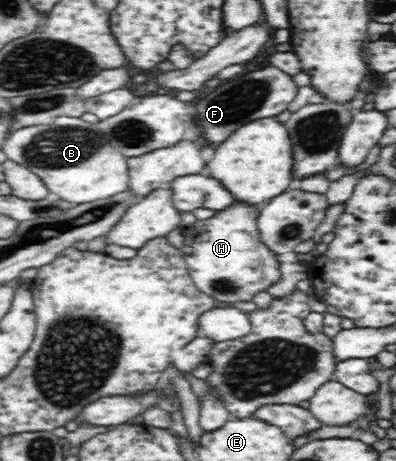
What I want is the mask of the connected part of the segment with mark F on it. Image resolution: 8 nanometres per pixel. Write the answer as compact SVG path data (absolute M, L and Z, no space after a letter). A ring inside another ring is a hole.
M269 65L247 74L240 73L232 79L221 82L217 87L203 93L194 103L193 125L199 132L193 143L207 153L205 140L209 144L222 143L234 130L245 126L249 121L275 117L288 108L295 99L298 87L292 76L277 67Z

